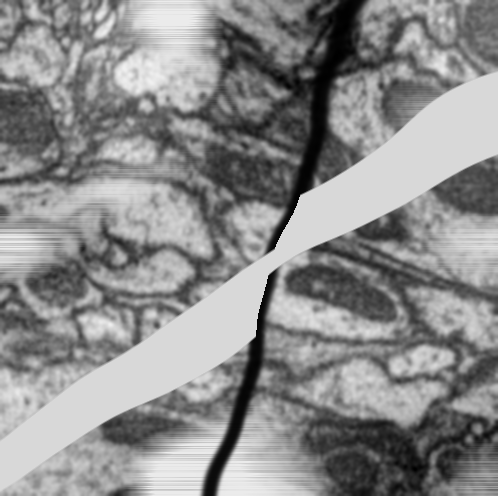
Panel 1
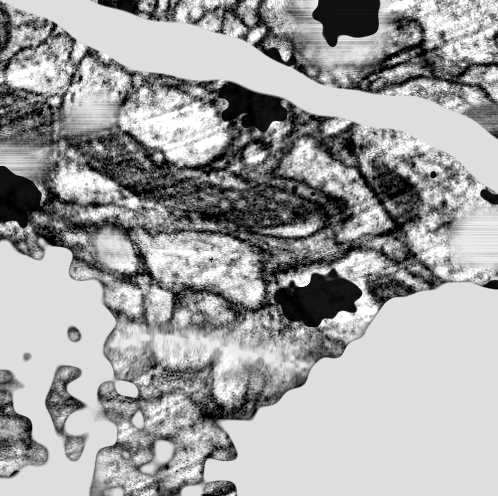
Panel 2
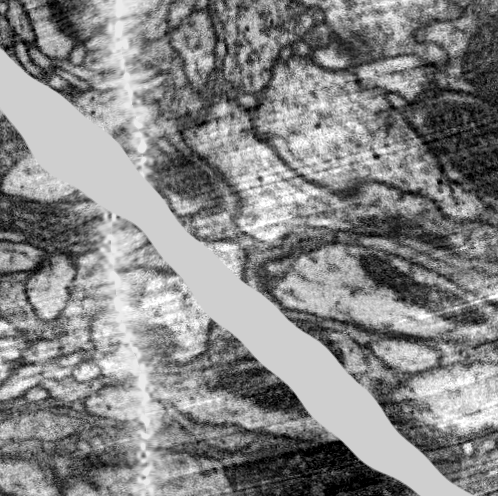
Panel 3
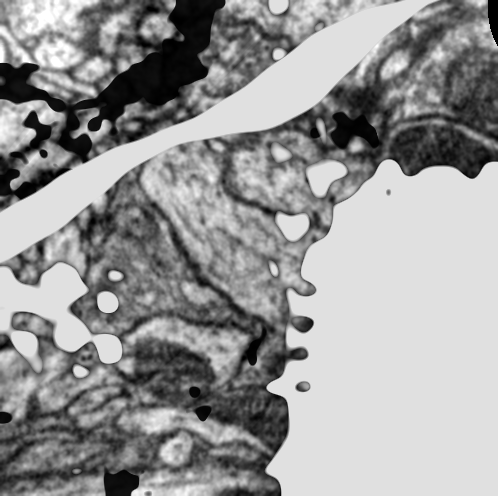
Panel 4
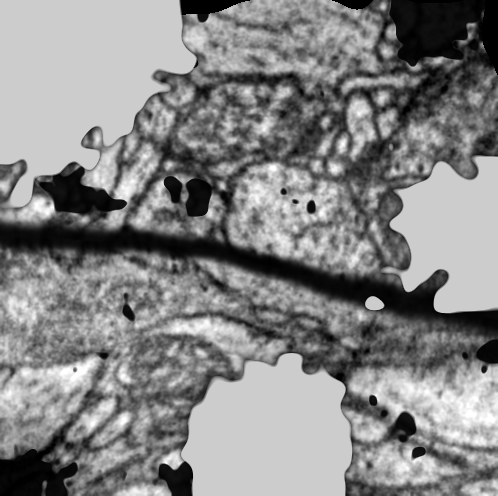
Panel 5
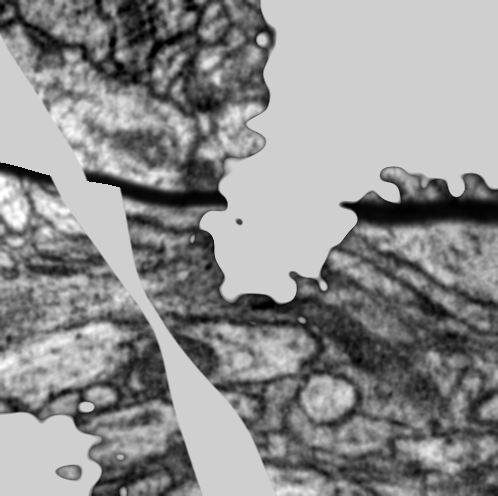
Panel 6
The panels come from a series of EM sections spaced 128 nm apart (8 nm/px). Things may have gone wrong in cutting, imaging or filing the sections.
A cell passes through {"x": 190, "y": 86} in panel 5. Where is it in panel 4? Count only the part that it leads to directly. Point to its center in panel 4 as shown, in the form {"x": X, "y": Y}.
{"x": 160, "y": 26}

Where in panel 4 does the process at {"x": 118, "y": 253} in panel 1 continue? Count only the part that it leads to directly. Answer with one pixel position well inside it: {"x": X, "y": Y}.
{"x": 89, "y": 401}

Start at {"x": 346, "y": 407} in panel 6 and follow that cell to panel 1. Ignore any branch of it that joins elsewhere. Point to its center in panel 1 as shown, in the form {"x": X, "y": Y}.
{"x": 430, "y": 359}

